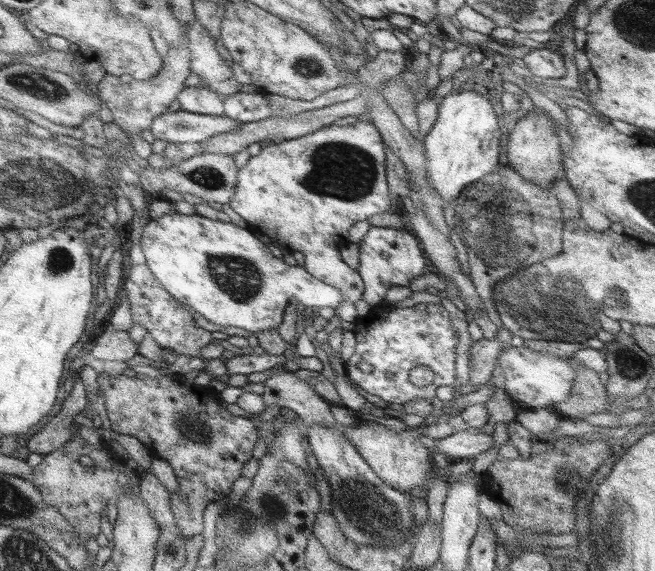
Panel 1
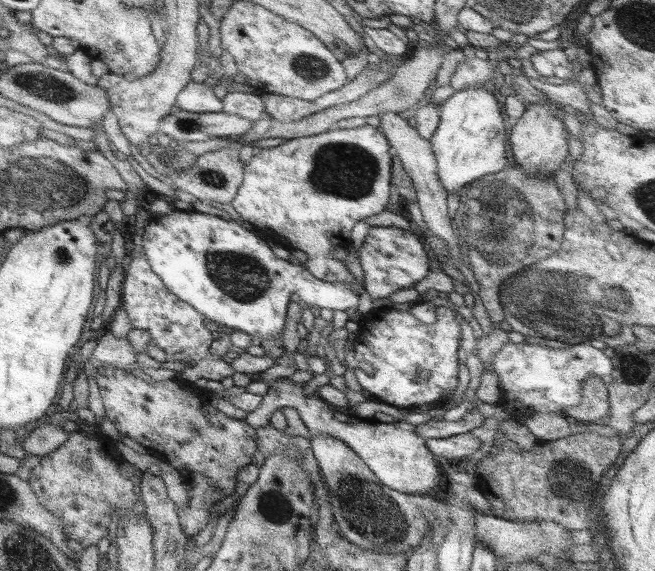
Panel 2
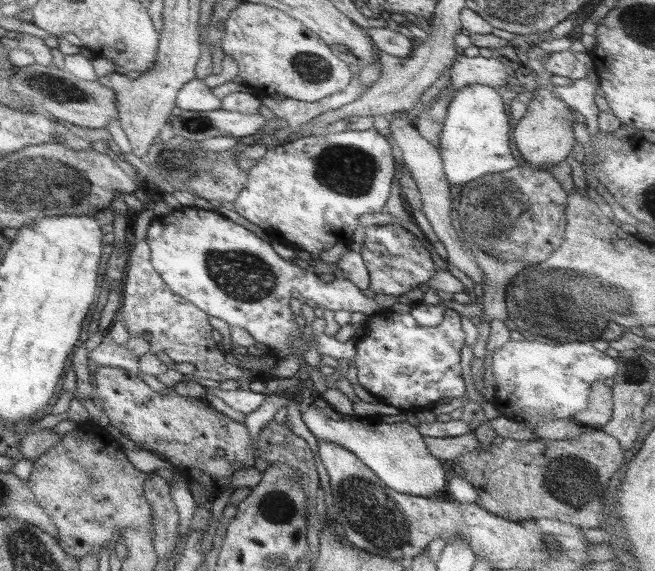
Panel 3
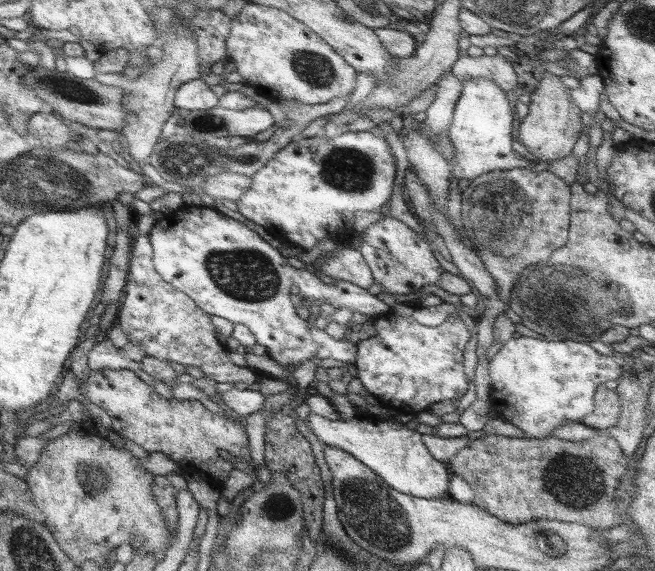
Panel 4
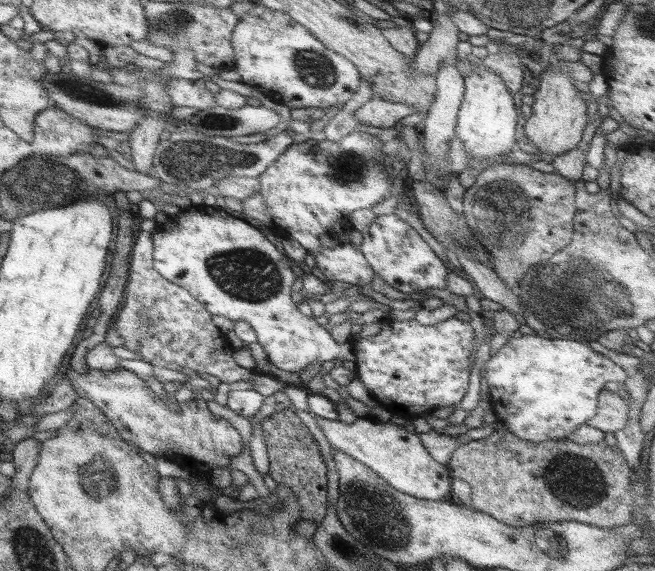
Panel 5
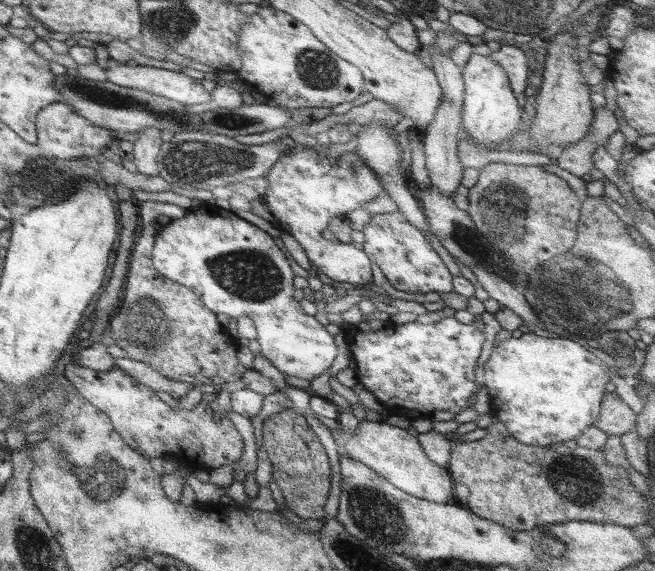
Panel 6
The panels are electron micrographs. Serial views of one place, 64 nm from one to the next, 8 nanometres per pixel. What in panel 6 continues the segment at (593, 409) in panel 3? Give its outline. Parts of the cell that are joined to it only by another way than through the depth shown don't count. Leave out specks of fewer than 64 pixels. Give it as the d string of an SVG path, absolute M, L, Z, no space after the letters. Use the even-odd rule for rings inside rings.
M615 393L603 395L599 404L599 417L594 428L606 436L619 436L635 429L636 414Z

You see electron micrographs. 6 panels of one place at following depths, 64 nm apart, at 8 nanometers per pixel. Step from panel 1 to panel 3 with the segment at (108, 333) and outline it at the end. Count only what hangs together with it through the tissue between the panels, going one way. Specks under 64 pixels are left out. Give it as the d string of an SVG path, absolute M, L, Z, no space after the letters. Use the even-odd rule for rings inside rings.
M108 335L88 353L88 368L95 370L100 367L119 368L137 377L141 373L137 358L123 344L115 344Z

